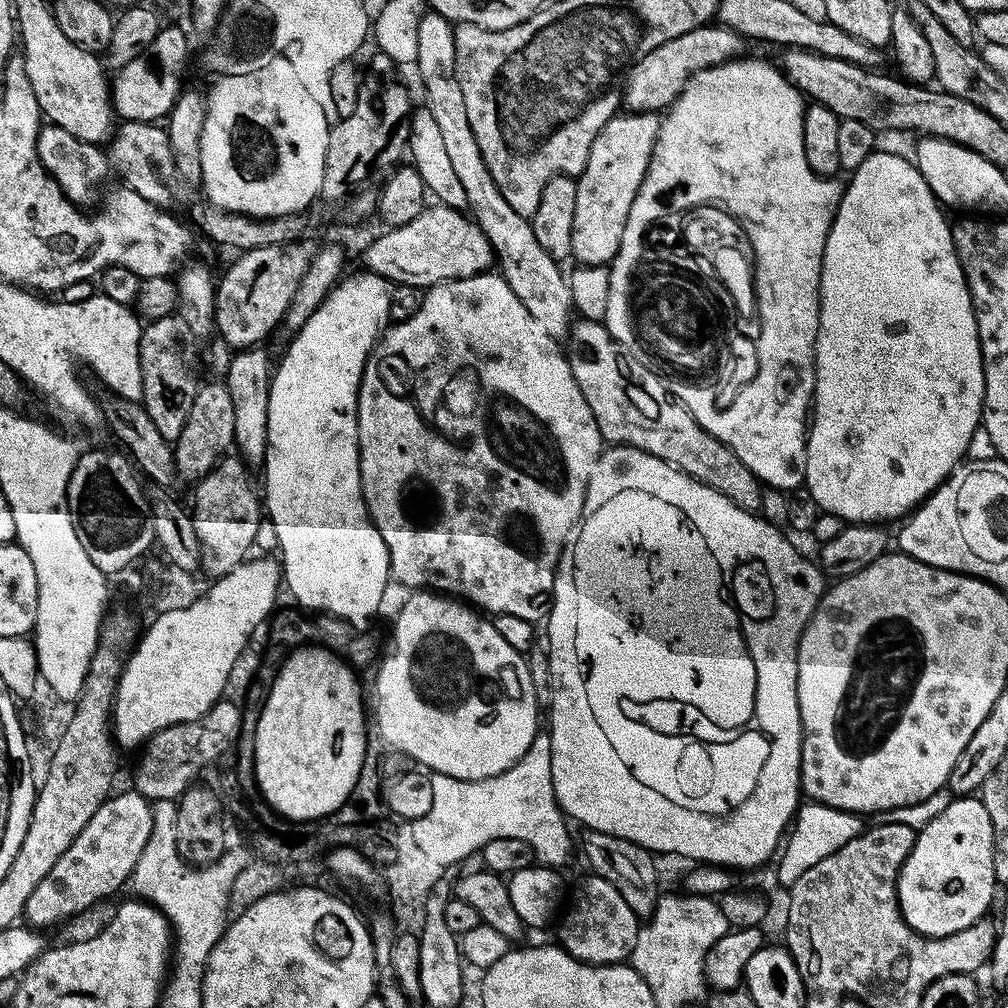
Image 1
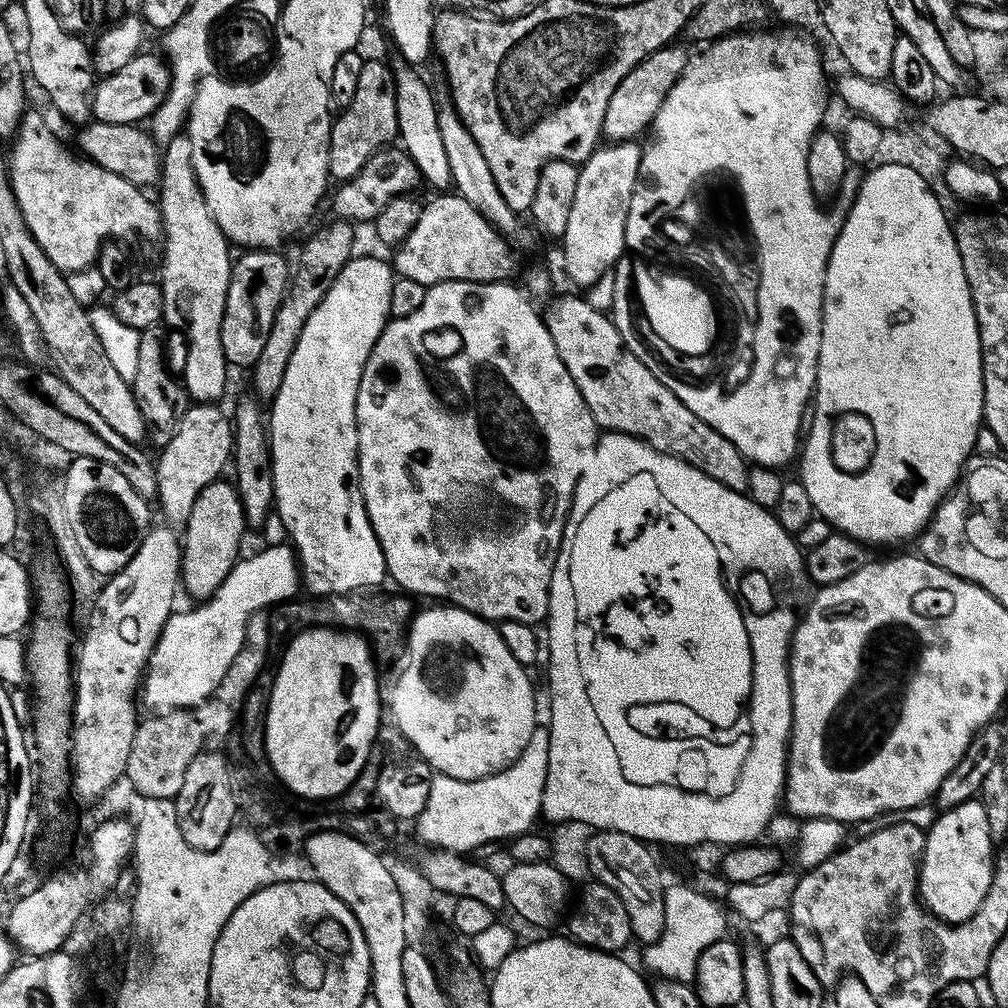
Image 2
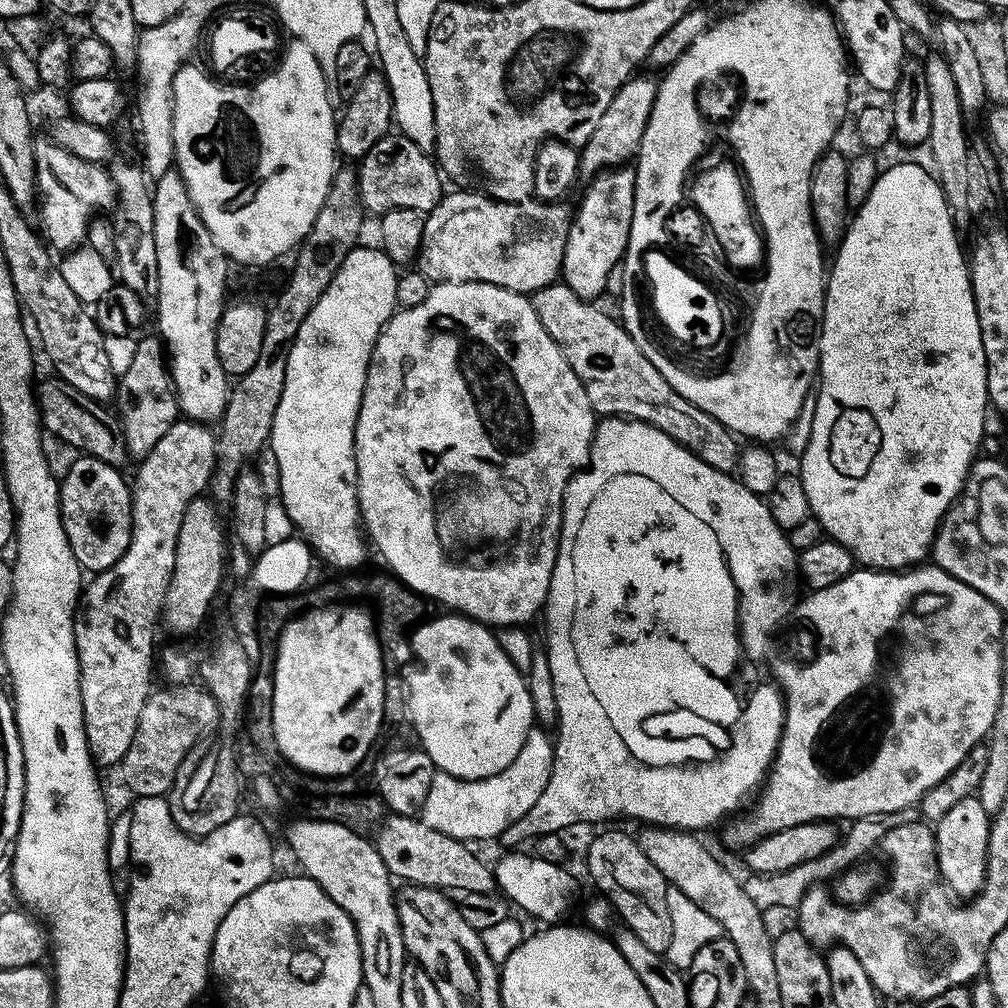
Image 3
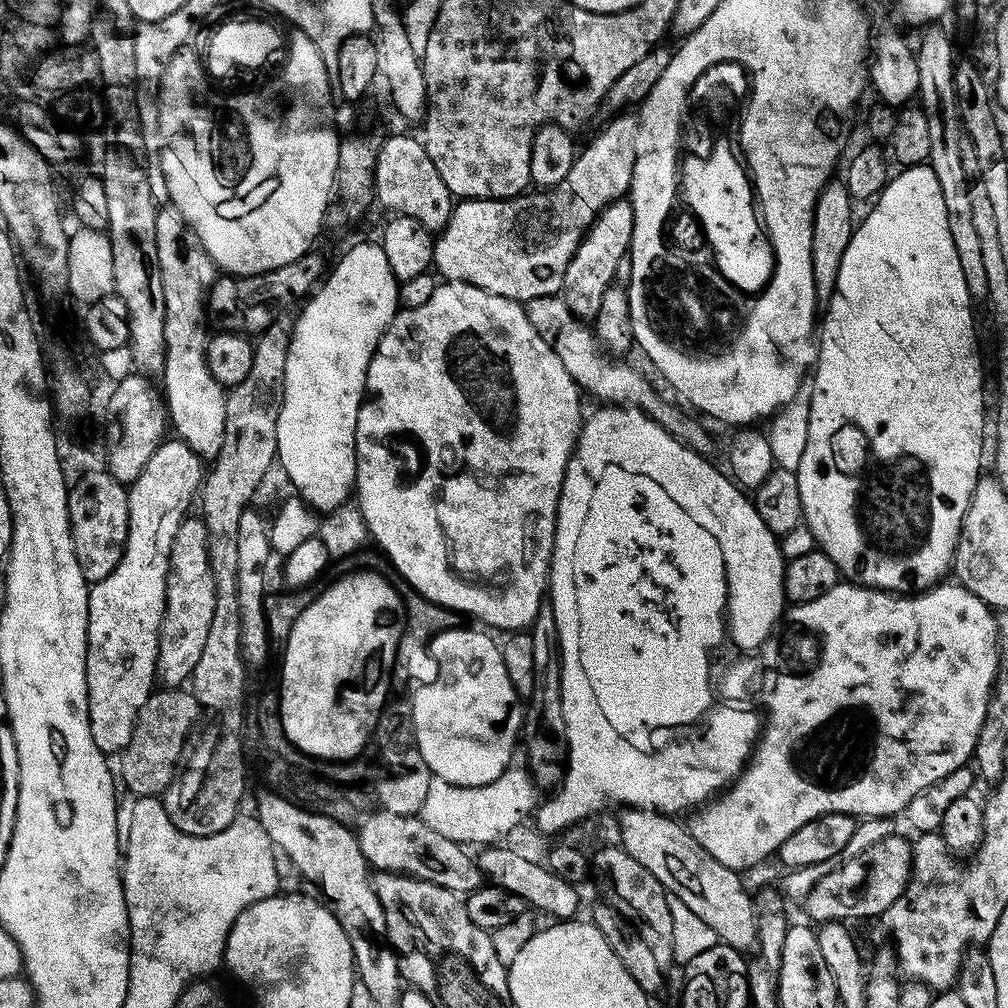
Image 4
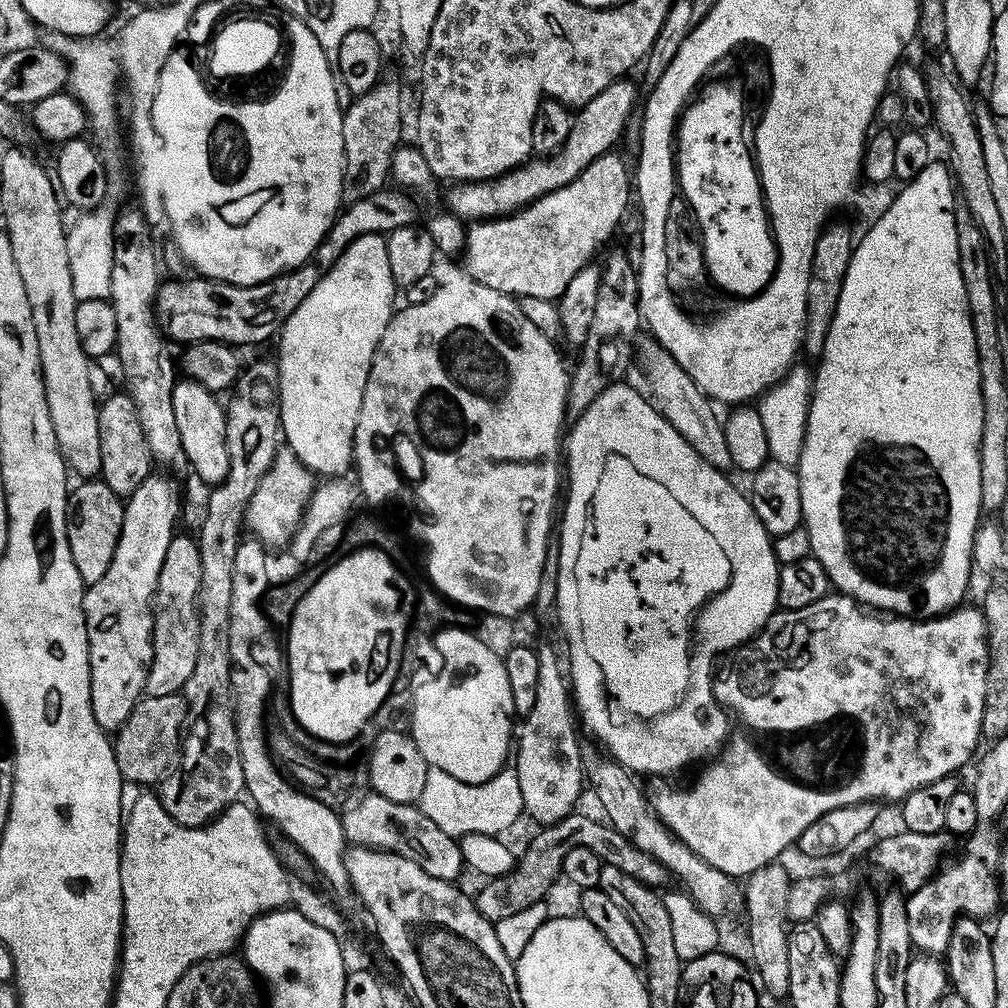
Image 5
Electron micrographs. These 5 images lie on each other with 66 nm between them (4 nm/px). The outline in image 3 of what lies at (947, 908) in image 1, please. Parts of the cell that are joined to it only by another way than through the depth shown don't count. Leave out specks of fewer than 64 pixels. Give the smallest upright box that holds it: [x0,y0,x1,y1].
[935,795,990,898]

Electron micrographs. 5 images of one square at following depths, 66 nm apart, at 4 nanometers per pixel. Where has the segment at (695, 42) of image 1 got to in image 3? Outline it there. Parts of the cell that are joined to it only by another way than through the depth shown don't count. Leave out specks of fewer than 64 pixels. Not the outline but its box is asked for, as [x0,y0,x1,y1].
[579,75,658,178]

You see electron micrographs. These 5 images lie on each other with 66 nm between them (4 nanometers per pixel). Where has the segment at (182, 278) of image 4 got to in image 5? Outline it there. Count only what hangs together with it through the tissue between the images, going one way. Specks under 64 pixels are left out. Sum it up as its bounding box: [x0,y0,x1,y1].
[174,378,230,486]

